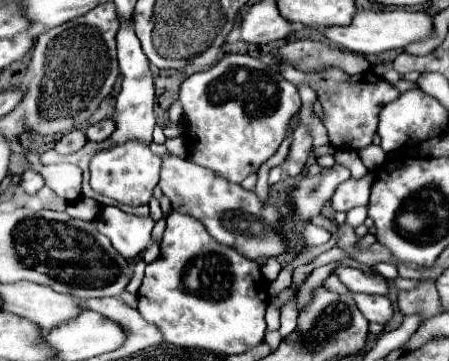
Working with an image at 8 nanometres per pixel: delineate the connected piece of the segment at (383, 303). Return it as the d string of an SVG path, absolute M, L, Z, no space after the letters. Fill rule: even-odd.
M355 293L355 303L359 307L359 311L365 315L367 321L375 321L381 325L387 325L393 317L393 305L387 297L381 295L363 295L363 293Z

